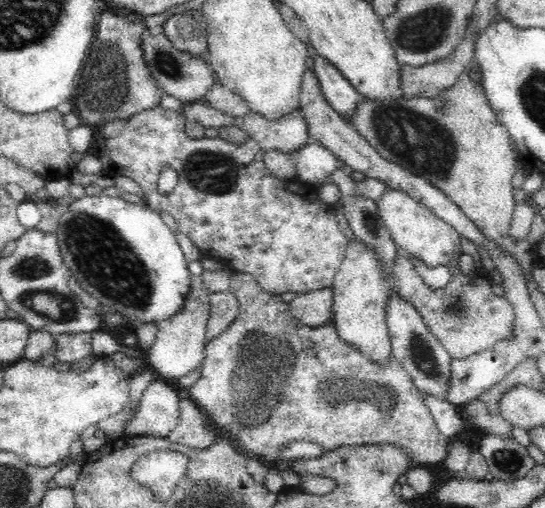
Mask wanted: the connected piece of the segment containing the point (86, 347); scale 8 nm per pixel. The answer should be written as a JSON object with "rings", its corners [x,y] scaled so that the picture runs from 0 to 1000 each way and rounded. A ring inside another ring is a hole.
{"rings":[[[114,656],[103,667],[99,707],[103,715],[147,715],[161,699],[172,699],[169,656]]]}

